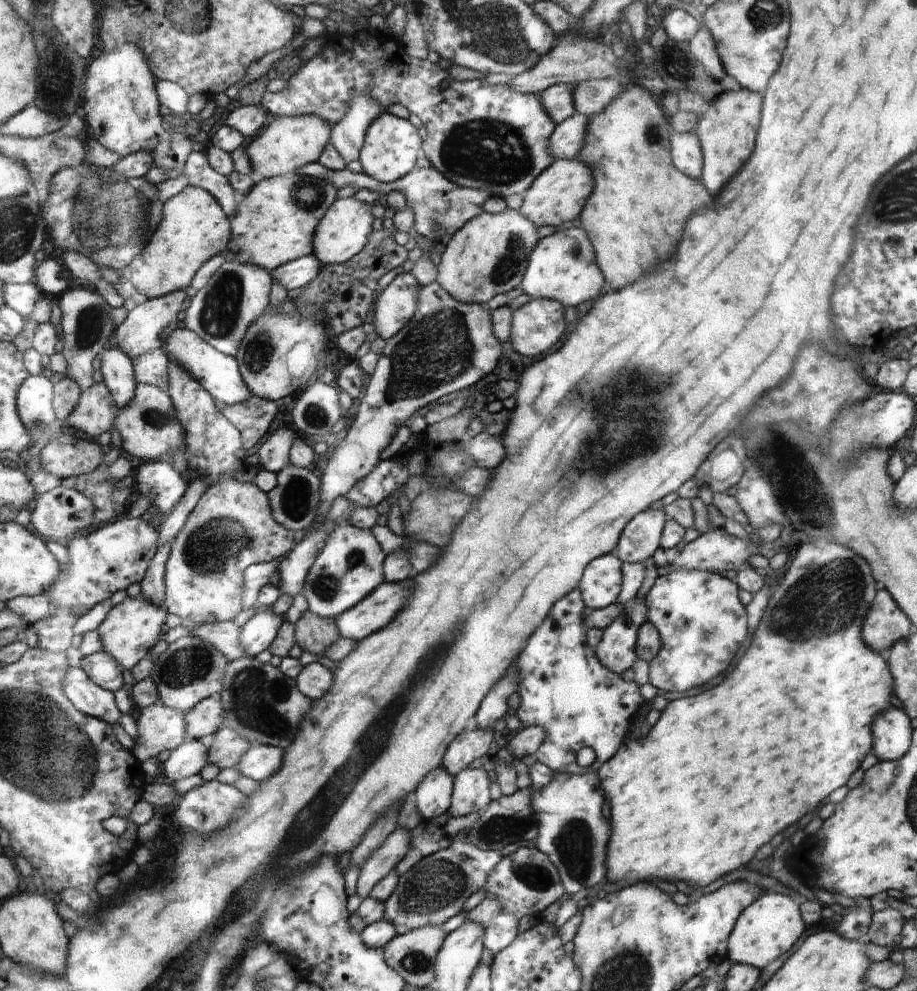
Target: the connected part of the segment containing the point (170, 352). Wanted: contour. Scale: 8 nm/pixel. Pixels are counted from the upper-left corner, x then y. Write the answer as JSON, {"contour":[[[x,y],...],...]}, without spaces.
{"contour":[[[176,328],[163,340],[160,348],[167,361],[183,368],[194,380],[197,380],[213,398],[226,405],[236,405],[246,400],[251,394],[241,377],[240,364],[235,357],[222,354],[222,351],[210,346],[194,331],[187,328]]]}

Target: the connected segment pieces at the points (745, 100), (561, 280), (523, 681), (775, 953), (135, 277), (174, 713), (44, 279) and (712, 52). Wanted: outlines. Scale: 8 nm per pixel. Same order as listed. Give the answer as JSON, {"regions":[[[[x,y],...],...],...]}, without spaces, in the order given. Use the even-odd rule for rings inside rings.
{"regions":[[[[748,90],[723,91],[709,103],[697,122],[695,133],[701,141],[701,149],[706,150],[706,174],[701,174],[700,182],[706,182],[710,194],[716,194],[750,158],[754,150],[754,138],[760,122],[760,94]]],[[[580,227],[558,230],[558,232],[554,232],[554,234],[537,242],[533,252],[530,253],[528,268],[525,270],[524,280],[521,282],[520,287],[524,293],[533,299],[554,299],[564,306],[578,306],[580,302],[596,300],[604,290],[604,278],[602,278],[602,272],[600,272],[601,267],[596,266],[594,258],[596,256],[594,256],[592,244],[590,244],[584,230],[580,230]]],[[[574,590],[570,598],[562,598],[562,602],[554,606],[554,614],[550,614],[550,622],[546,622],[546,626],[542,626],[542,630],[538,630],[538,634],[534,634],[530,642],[526,642],[524,654],[518,658],[518,666],[516,666],[517,691],[521,700],[520,707],[515,711],[516,716],[522,728],[537,726],[545,730],[546,738],[543,738],[543,743],[535,754],[538,761],[555,773],[586,774],[600,769],[622,746],[630,720],[638,710],[640,702],[644,701],[637,683],[622,680],[622,675],[607,668],[597,657],[594,648],[586,644],[584,640],[586,626],[582,616],[584,596],[580,596],[580,591]],[[582,748],[592,748],[596,754],[594,762],[587,767],[581,767],[576,763],[576,754]]],[[[764,891],[735,920],[727,942],[727,958],[734,964],[755,966],[762,970],[794,946],[804,932],[804,923],[800,903],[792,895]]],[[[190,184],[163,202],[162,218],[151,239],[132,259],[130,282],[148,299],[166,297],[191,286],[196,271],[213,256],[227,252],[232,220],[220,203],[203,188]]],[[[160,700],[141,708],[137,720],[138,735],[134,739],[134,750],[140,761],[156,758],[163,750],[173,751],[184,744],[185,714]]],[[[48,260],[36,264],[33,274],[33,285],[42,293],[43,296],[49,298],[58,298],[64,290],[70,288],[62,268],[58,262]]],[[[700,23],[699,29],[693,34],[689,40],[692,55],[699,62],[700,66],[708,72],[710,78],[714,80],[722,80],[726,78],[725,68],[720,62],[719,54],[716,52],[711,32],[706,25]]]]}

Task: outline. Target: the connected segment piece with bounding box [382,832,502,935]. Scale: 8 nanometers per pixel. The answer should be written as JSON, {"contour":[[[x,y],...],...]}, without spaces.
{"contour":[[[460,832],[447,849],[439,850],[416,863],[399,876],[396,890],[384,905],[382,920],[394,925],[396,935],[403,935],[426,925],[441,927],[462,911],[468,896],[484,888],[489,874],[500,862],[498,851],[483,851]]]}

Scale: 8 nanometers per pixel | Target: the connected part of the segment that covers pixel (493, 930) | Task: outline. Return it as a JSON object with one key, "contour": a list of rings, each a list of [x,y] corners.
{"contour":[[[498,913],[485,928],[484,945],[492,954],[504,950],[518,936],[518,919],[508,913]]]}

